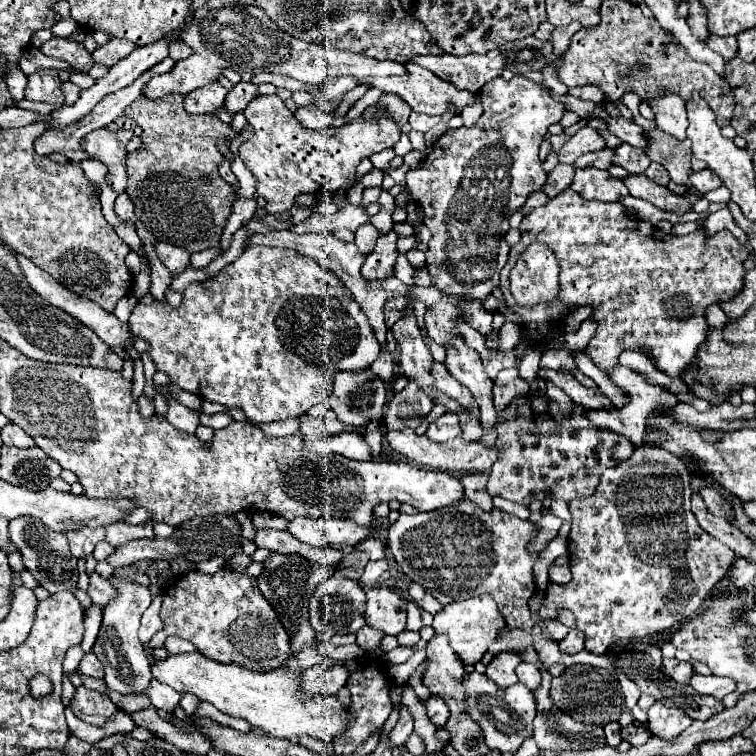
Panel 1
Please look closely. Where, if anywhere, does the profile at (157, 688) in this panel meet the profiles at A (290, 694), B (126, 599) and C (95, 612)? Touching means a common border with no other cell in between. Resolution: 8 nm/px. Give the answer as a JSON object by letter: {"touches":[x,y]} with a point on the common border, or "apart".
{"A":{"touches":[167,685]},"B":{"touches":[148,685]},"C":"apart"}

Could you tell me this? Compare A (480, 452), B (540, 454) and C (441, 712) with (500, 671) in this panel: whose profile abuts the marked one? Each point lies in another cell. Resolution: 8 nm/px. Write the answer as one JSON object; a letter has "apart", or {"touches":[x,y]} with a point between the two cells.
{"A":"apart","B":"apart","C":"apart"}

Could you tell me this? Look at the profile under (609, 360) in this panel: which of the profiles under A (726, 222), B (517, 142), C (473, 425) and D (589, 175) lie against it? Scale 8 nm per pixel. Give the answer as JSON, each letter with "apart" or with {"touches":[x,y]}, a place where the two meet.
{"A":{"touches":[729,231]},"B":{"touches":[503,266]},"C":"apart","D":{"touches":[590,199]}}

